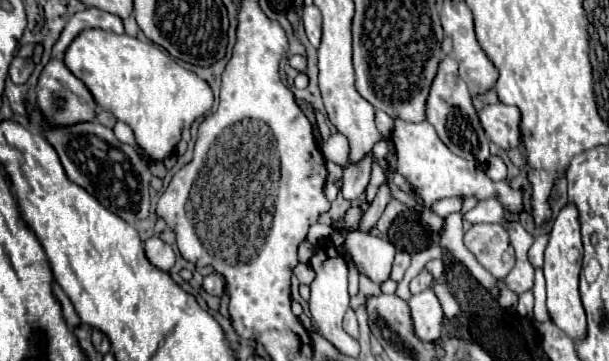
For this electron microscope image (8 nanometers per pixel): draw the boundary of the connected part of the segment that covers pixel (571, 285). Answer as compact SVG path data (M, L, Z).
M567 204L559 216L553 222L549 244L545 250L545 266L543 274L547 280L547 310L551 320L561 328L571 340L583 338L587 334L587 318L585 310L579 298L579 272L581 272L581 260L583 260L583 242L579 234L579 218L575 206Z

